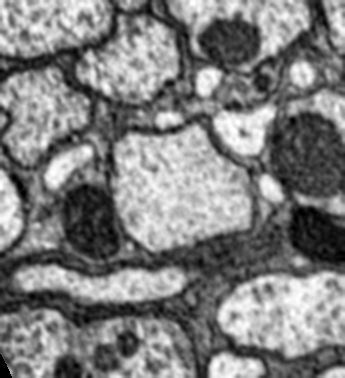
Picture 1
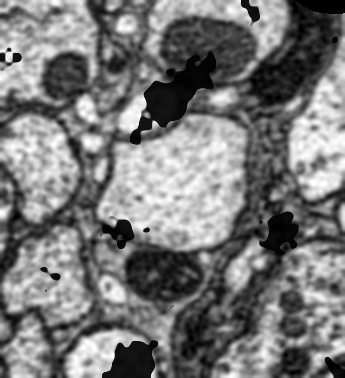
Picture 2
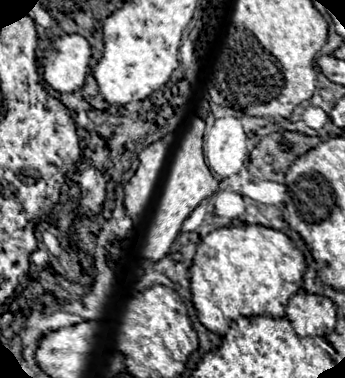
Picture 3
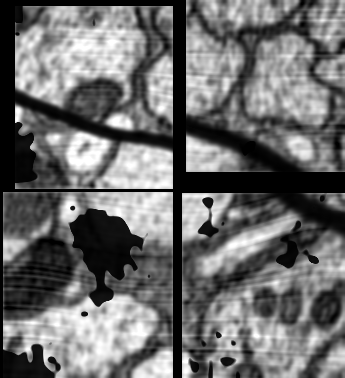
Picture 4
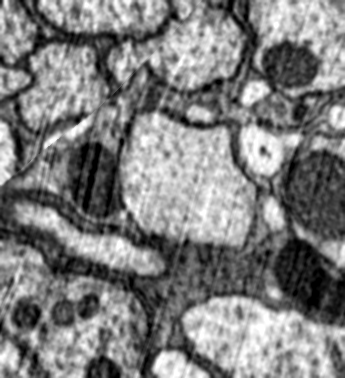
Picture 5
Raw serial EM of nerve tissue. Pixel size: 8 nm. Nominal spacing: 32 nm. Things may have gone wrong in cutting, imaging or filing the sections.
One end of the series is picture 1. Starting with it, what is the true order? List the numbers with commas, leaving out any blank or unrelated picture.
1, 5, 4, 2, 3

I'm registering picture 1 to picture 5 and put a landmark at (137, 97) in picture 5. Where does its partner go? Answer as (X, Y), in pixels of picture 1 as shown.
(105, 127)

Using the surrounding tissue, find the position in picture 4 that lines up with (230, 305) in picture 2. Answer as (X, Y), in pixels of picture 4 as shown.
(285, 228)

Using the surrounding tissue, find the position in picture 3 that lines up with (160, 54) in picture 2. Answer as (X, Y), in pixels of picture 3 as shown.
(268, 106)

